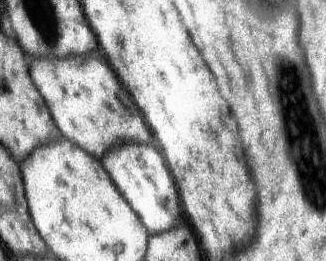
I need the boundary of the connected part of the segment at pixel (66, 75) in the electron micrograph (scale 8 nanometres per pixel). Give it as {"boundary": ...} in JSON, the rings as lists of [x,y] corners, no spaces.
{"boundary":[[[73,55],[65,60],[57,59],[57,62],[33,60],[31,78],[46,102],[61,136],[96,159],[101,160],[121,140],[143,144],[151,142],[151,132],[145,126],[139,108],[133,104],[127,90],[119,84],[107,62],[95,60],[90,55],[79,58]]]}

